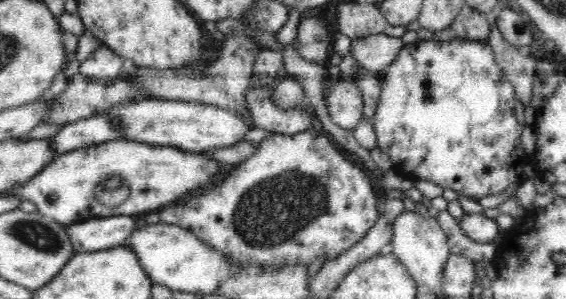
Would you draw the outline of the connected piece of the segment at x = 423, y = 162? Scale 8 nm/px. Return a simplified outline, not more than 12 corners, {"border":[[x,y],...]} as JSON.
{"border":[[417,39],[377,73],[395,171],[476,199],[521,183],[487,41]]}

